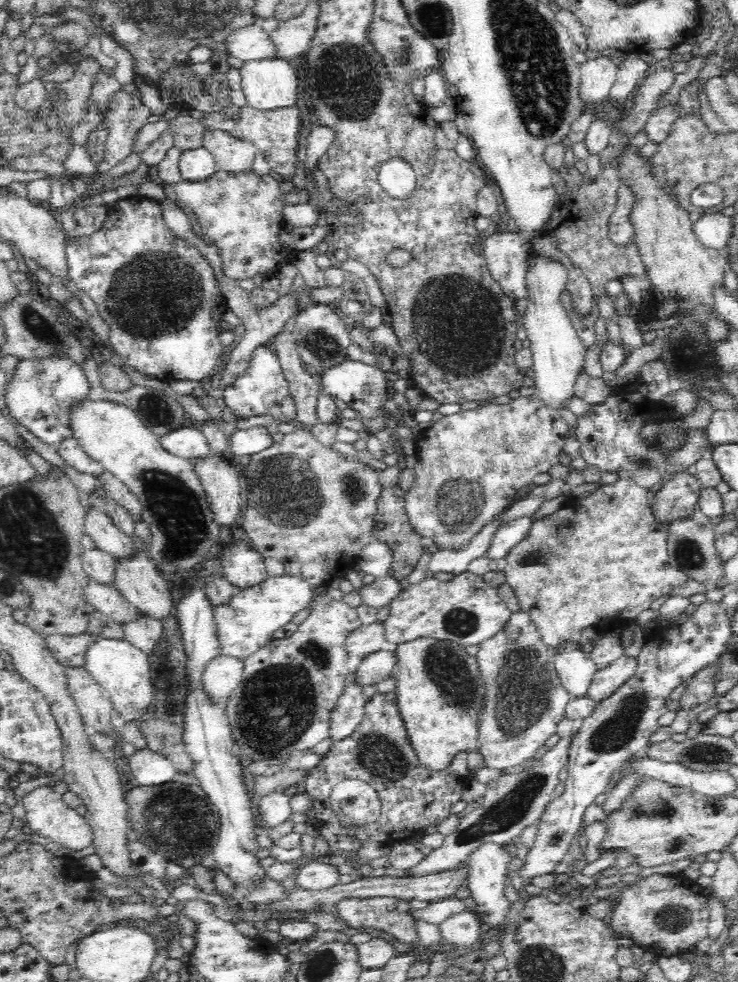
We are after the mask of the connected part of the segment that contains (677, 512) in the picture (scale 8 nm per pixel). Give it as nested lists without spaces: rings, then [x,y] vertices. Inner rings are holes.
[[[687,470],[678,471],[652,500],[654,517],[668,524],[674,519],[691,515],[697,508],[702,486]]]

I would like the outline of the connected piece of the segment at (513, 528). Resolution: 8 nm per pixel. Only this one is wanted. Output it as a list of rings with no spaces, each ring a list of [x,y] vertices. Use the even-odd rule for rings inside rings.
[[[520,518],[520,520],[512,520],[508,524],[504,524],[496,534],[494,534],[492,542],[487,547],[486,556],[491,561],[505,558],[507,552],[518,542],[524,540],[531,524],[532,518]]]

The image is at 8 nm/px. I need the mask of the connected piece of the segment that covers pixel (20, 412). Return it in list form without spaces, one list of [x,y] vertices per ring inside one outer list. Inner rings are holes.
[[[50,354],[21,360],[4,396],[10,418],[22,424],[42,442],[56,445],[59,440],[71,436],[67,416],[71,404],[88,397],[89,392],[90,383],[82,363],[78,363],[69,354]]]

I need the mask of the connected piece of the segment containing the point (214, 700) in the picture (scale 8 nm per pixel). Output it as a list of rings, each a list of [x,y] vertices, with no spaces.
[[[216,656],[201,670],[202,691],[208,695],[210,703],[225,710],[233,691],[243,680],[243,661],[232,656]]]

